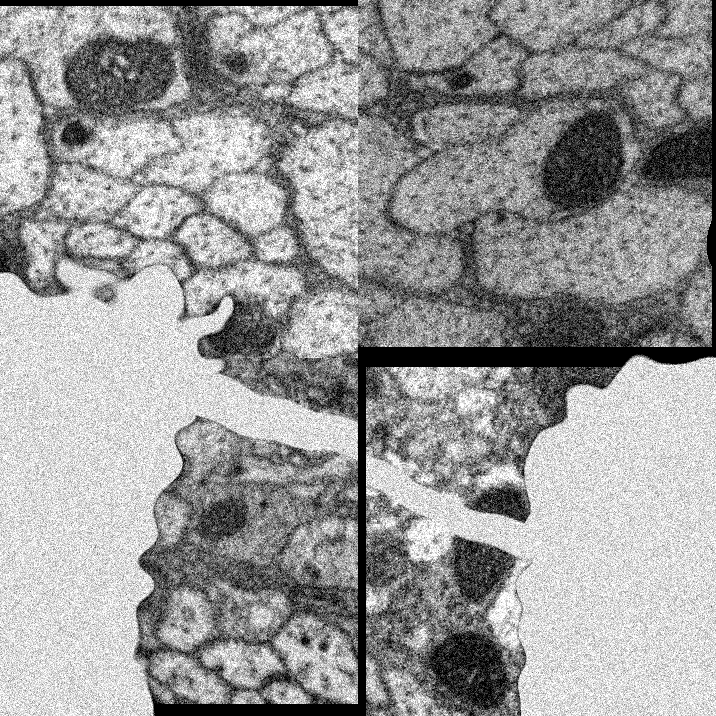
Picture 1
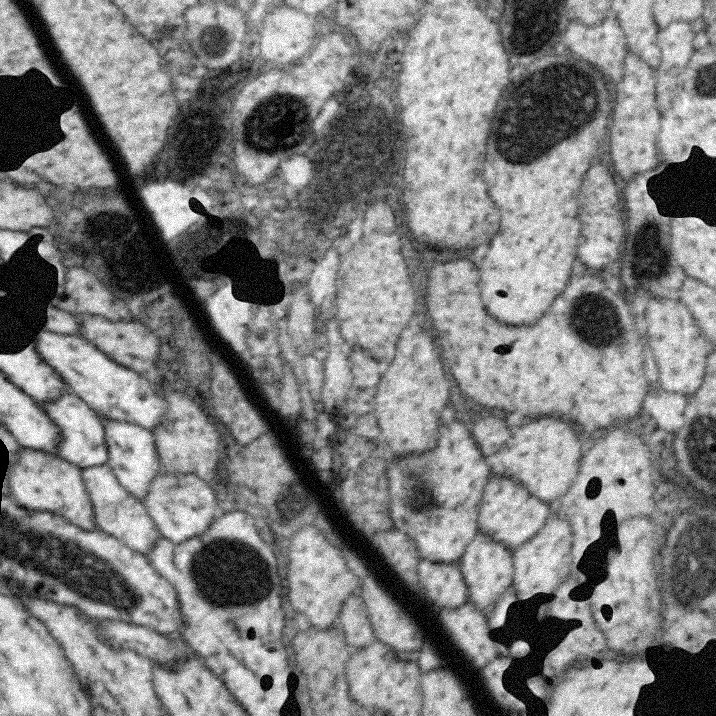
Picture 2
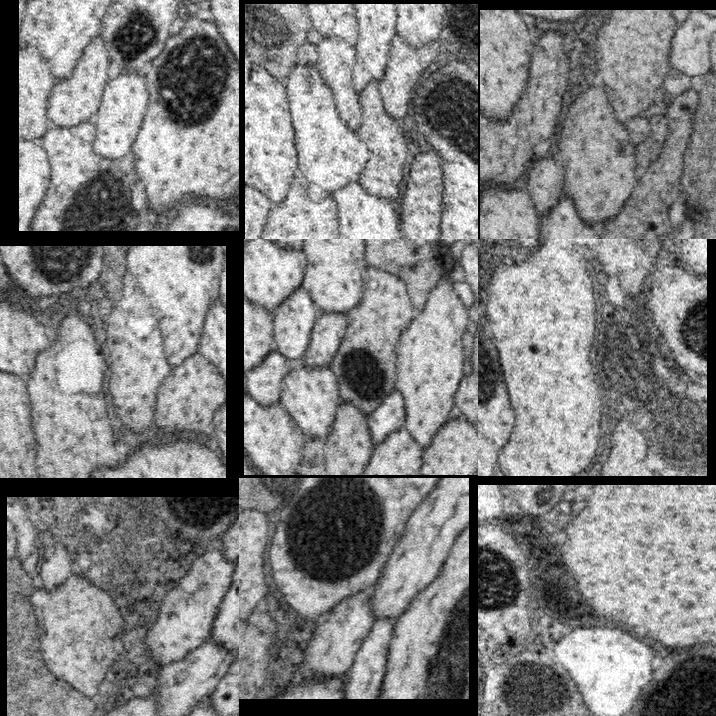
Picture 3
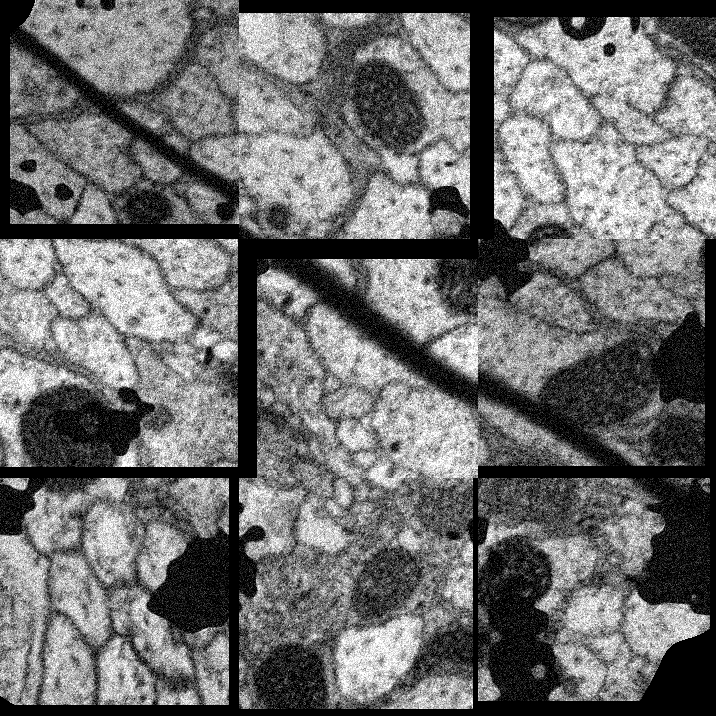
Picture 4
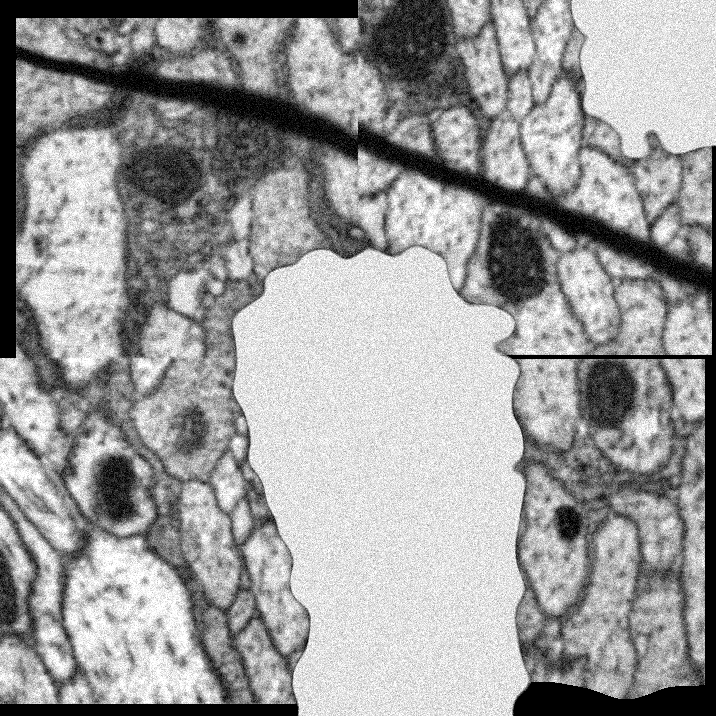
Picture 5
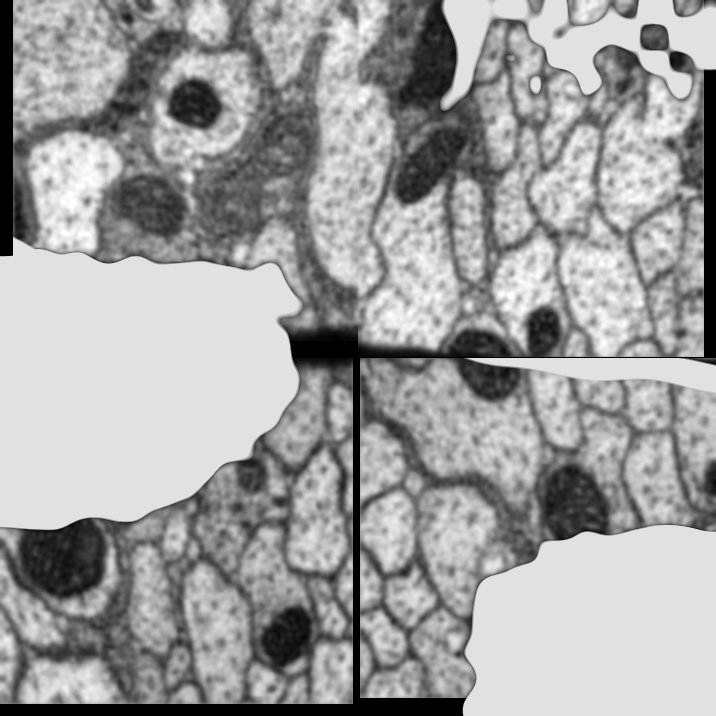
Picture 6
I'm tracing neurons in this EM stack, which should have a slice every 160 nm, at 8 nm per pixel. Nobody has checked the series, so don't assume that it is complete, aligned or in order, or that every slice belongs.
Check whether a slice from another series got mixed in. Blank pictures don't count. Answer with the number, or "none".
none

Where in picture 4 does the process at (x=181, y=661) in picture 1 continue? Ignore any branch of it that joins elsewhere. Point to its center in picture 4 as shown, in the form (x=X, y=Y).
(x=73, y=591)

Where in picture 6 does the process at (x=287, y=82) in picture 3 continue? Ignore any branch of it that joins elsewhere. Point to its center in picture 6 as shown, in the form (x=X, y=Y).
(x=563, y=192)

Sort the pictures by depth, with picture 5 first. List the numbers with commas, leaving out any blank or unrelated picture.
5, 6, 3, 4, 2, 1

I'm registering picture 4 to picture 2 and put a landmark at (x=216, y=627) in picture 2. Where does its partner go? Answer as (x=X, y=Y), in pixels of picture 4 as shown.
(x=20, y=430)

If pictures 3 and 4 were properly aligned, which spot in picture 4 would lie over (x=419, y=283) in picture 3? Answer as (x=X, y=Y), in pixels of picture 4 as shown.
(x=176, y=295)

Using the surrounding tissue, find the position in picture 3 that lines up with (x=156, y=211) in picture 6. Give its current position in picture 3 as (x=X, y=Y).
(x=524, y=705)

